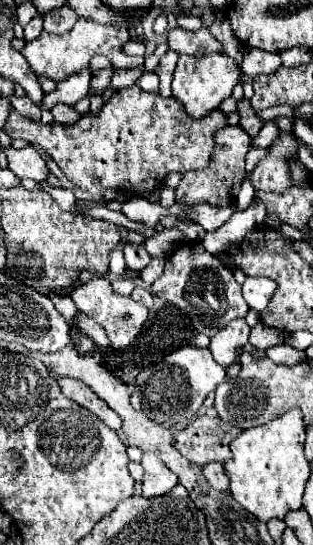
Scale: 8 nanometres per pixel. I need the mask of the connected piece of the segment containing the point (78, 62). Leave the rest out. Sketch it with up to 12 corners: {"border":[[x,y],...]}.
{"border":[[78,19],[72,31],[42,31],[22,55],[34,73],[61,82],[96,53],[116,69],[136,69],[128,29]]}

